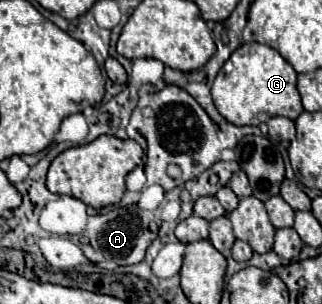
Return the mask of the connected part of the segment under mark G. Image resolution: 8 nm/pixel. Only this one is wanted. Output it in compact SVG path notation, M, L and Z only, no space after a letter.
M243 43L231 53L213 81L211 95L217 111L233 125L261 125L275 115L297 119L303 111L295 69L275 49L261 43Z

